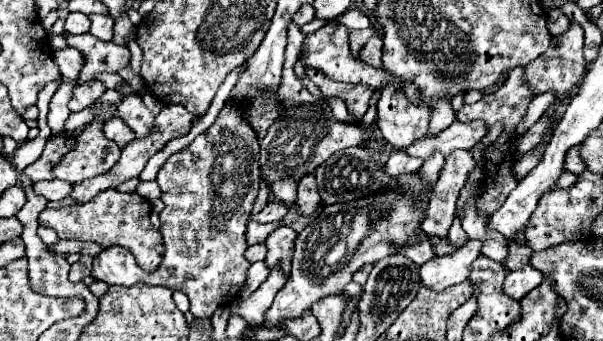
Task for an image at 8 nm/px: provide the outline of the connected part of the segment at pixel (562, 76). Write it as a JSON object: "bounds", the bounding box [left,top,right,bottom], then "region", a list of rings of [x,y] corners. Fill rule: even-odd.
{"bounds":[526,23,586,99],"region":[[[570,23],[570,27],[562,35],[552,37],[550,49],[544,51],[544,55],[540,55],[538,59],[534,59],[532,63],[526,65],[526,77],[528,77],[528,85],[532,87],[532,91],[534,93],[556,91],[556,99],[568,95],[570,89],[584,75],[586,61],[584,61],[584,55],[582,55],[582,45],[584,45],[584,31],[578,23]]]}

